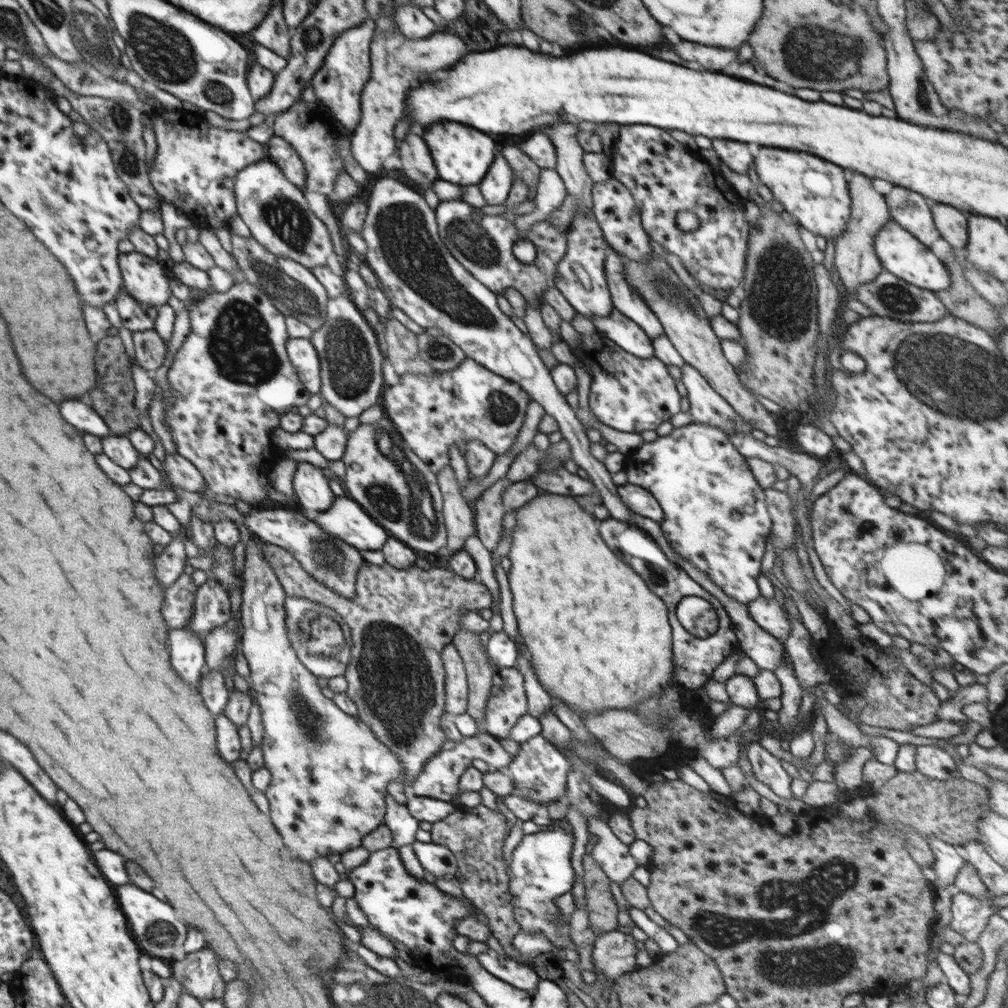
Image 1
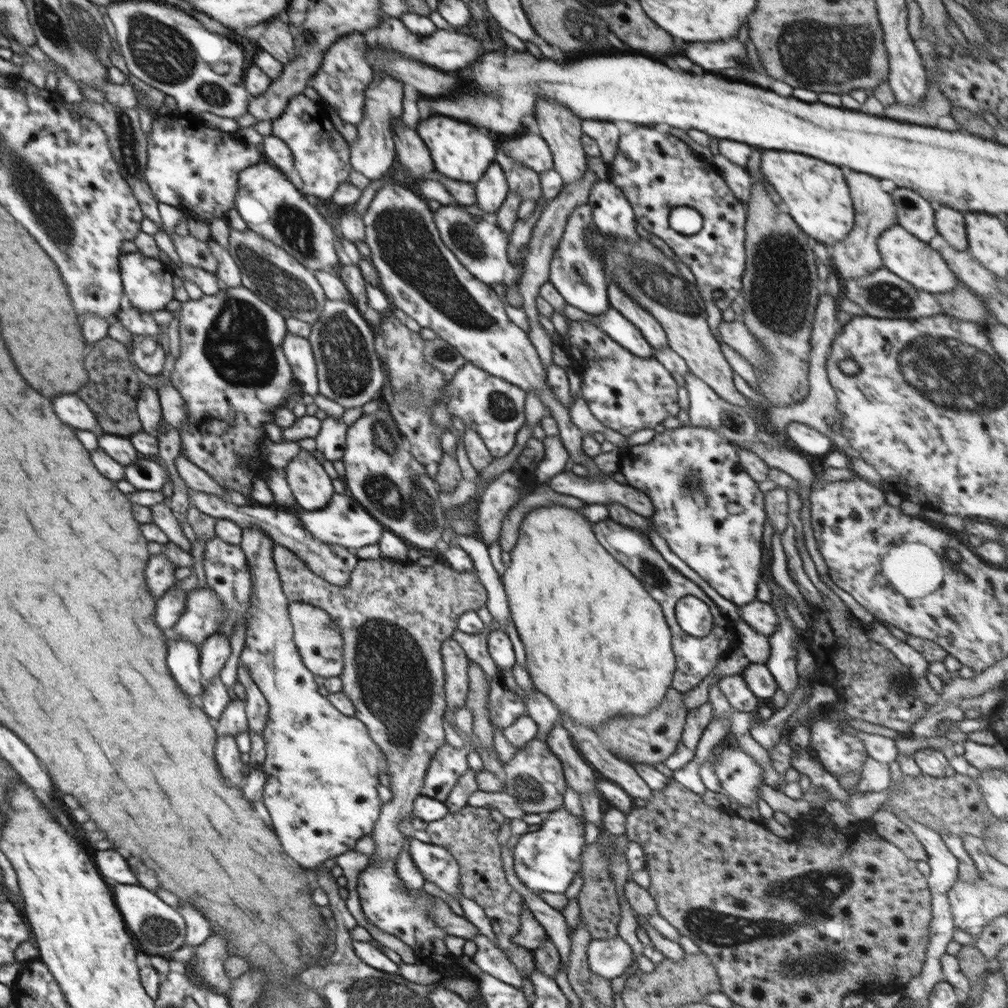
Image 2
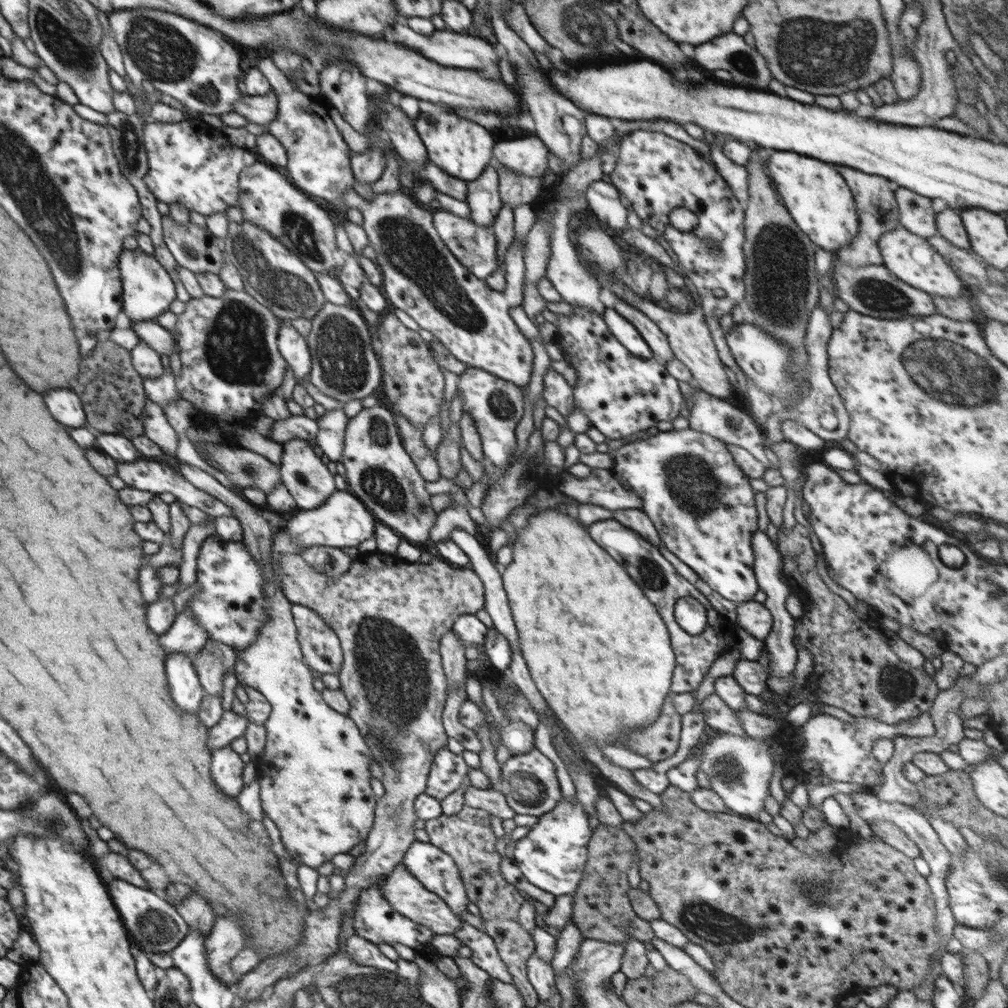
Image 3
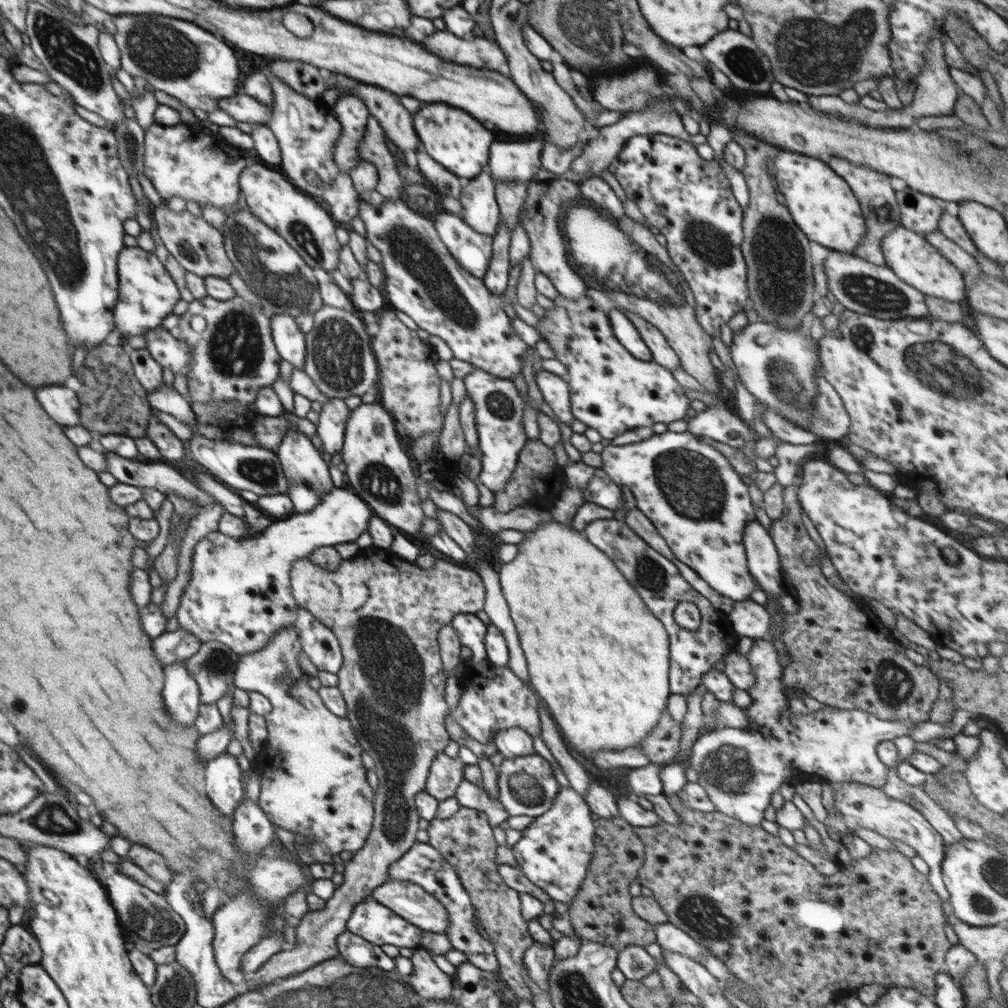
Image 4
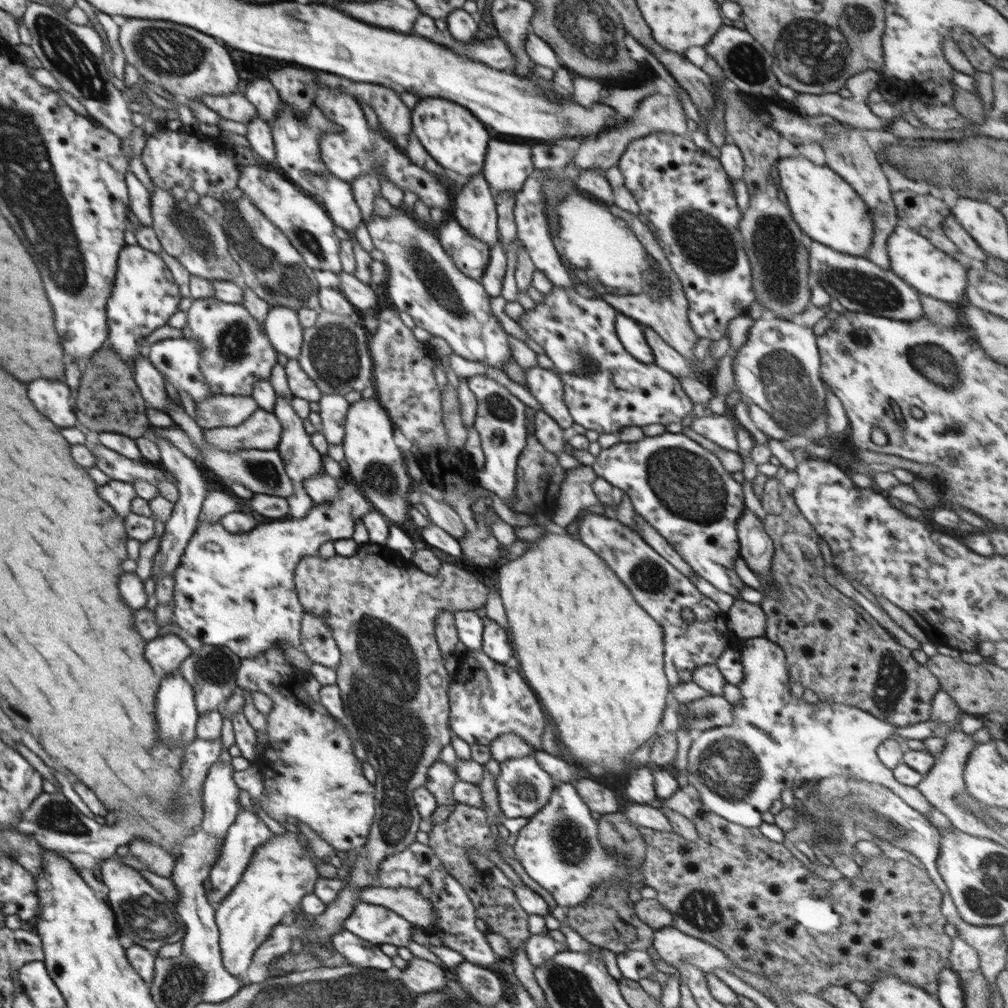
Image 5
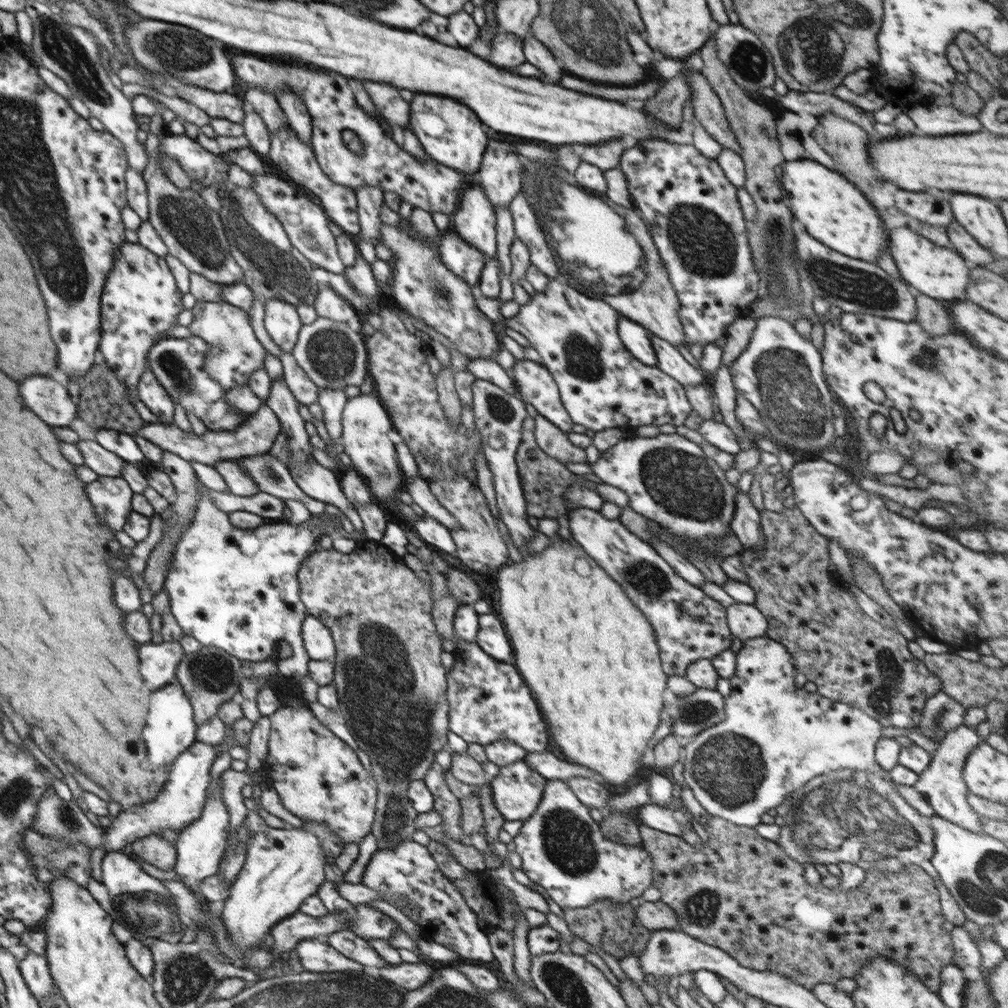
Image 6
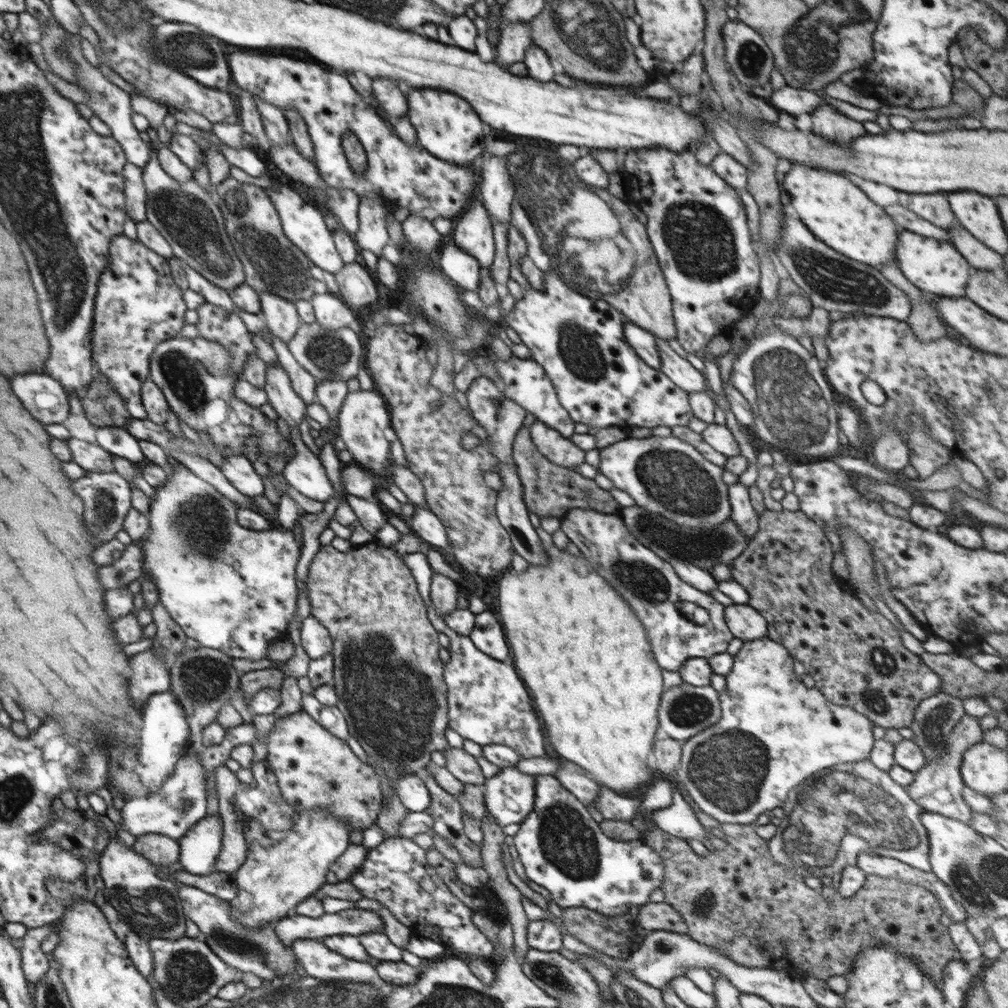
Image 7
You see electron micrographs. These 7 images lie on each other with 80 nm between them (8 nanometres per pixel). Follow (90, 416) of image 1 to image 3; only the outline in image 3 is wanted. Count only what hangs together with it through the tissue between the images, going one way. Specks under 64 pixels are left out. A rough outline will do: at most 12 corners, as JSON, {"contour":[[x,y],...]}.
{"contour":[[70,390],[44,396],[50,414],[64,426],[87,424],[80,398]]}

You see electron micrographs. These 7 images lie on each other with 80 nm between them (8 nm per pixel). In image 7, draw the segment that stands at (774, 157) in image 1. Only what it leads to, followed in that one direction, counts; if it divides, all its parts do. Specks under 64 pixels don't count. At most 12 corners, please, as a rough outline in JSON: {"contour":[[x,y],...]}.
{"contour":[[792,166],[783,190],[808,230],[874,268],[896,224],[848,178]]}

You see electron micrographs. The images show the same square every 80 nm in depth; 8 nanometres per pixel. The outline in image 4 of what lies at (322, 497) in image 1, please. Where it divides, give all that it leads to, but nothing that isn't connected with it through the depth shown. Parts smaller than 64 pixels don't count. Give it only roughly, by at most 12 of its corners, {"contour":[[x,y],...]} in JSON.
{"contour":[[291,428],[275,454],[294,513],[335,486],[310,437]]}

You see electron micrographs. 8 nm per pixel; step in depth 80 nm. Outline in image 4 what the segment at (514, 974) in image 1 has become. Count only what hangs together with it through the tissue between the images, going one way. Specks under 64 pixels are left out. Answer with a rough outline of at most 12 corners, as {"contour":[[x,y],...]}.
{"contour":[[417,841],[389,868],[447,910],[444,932],[476,968],[500,976],[493,944],[455,868]]}

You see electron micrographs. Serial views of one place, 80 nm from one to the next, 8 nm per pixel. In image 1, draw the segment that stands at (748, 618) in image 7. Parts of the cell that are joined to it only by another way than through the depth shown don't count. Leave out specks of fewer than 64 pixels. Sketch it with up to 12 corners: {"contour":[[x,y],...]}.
{"contour":[[758,595],[750,618],[779,641],[790,636],[788,614],[776,599]]}

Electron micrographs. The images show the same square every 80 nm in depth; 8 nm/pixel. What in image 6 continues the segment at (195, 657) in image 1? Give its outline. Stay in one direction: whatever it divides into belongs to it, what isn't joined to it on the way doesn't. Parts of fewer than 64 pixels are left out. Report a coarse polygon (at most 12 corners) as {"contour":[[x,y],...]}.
{"contour":[[178,682],[156,690],[144,730],[148,758],[174,762],[197,740]]}

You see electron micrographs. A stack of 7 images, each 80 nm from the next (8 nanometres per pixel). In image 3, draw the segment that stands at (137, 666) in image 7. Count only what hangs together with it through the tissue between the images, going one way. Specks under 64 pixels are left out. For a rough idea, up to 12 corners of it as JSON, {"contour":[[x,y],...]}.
{"contour":[[190,607],[160,635],[170,654],[194,657],[209,640]]}

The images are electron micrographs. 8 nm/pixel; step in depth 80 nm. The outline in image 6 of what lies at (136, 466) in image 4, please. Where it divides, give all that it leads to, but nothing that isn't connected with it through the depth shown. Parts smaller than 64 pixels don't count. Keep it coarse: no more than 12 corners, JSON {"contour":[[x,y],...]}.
{"contour":[[82,440],[86,466],[99,476],[123,476],[125,460]]}

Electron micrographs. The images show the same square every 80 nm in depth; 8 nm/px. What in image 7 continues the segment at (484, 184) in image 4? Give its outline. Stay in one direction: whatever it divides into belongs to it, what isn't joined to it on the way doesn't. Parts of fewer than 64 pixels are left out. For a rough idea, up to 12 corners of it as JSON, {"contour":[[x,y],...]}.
{"contour":[[479,198],[456,217],[454,239],[489,268],[493,222]]}

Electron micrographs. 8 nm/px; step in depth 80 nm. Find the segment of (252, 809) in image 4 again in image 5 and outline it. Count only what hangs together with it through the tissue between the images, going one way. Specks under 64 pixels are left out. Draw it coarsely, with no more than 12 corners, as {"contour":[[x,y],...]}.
{"contour":[[244,808],[227,832],[210,872],[209,902],[240,882],[256,848],[273,837],[258,813]]}

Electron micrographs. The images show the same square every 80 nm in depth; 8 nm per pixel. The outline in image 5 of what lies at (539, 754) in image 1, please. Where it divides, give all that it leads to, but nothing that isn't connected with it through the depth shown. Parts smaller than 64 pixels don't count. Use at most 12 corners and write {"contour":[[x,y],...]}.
{"contour":[[534,756],[500,763],[495,777],[506,818],[534,816],[556,779]]}

